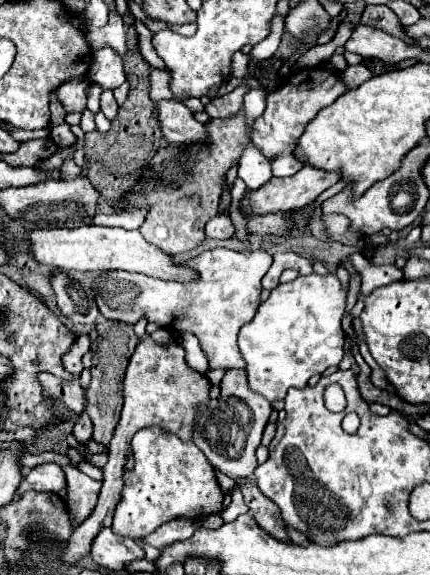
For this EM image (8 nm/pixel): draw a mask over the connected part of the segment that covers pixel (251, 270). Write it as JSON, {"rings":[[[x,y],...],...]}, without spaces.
{"rings":[[[215,248],[199,254],[185,264],[197,270],[201,278],[189,284],[177,284],[125,270],[99,272],[93,278],[93,292],[99,312],[107,320],[135,324],[145,316],[149,322],[173,326],[179,332],[191,332],[201,340],[201,346],[209,356],[211,370],[245,368],[245,360],[237,346],[237,332],[257,314],[257,308],[261,304],[261,278],[271,268],[273,256],[263,250]]]}

